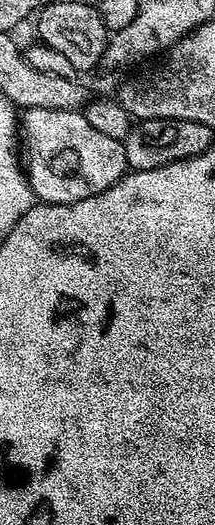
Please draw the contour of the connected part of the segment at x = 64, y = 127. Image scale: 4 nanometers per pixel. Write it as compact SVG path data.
M36 107L35 109L27 109L20 117L20 164L25 172L26 181L30 184L30 190L34 192L35 198L39 202L48 205L75 205L77 201L83 201L89 197L100 195L104 191L108 191L108 187L112 187L121 177L126 176L128 166L126 156L124 155L124 147L122 142L110 138L109 135L100 135L100 131L96 131L96 127L92 127L92 123L88 123L85 112L69 109L68 111L52 111L44 107Z

